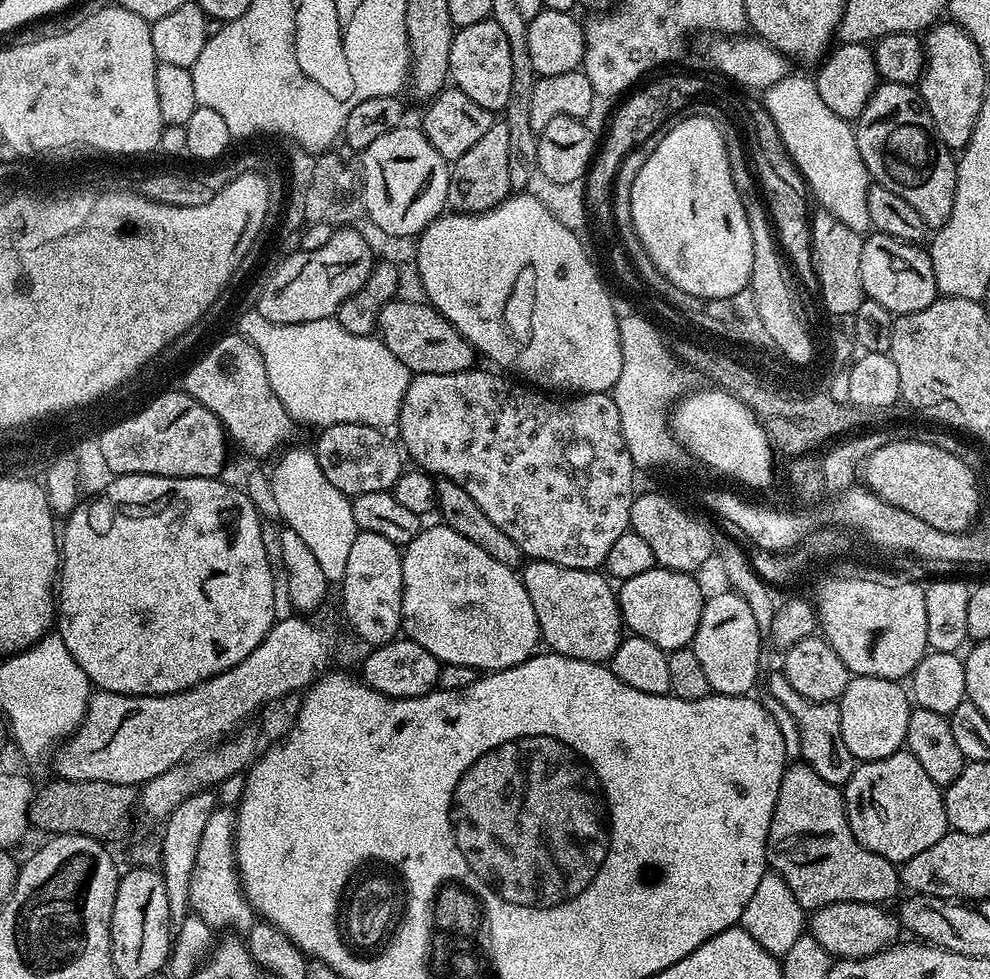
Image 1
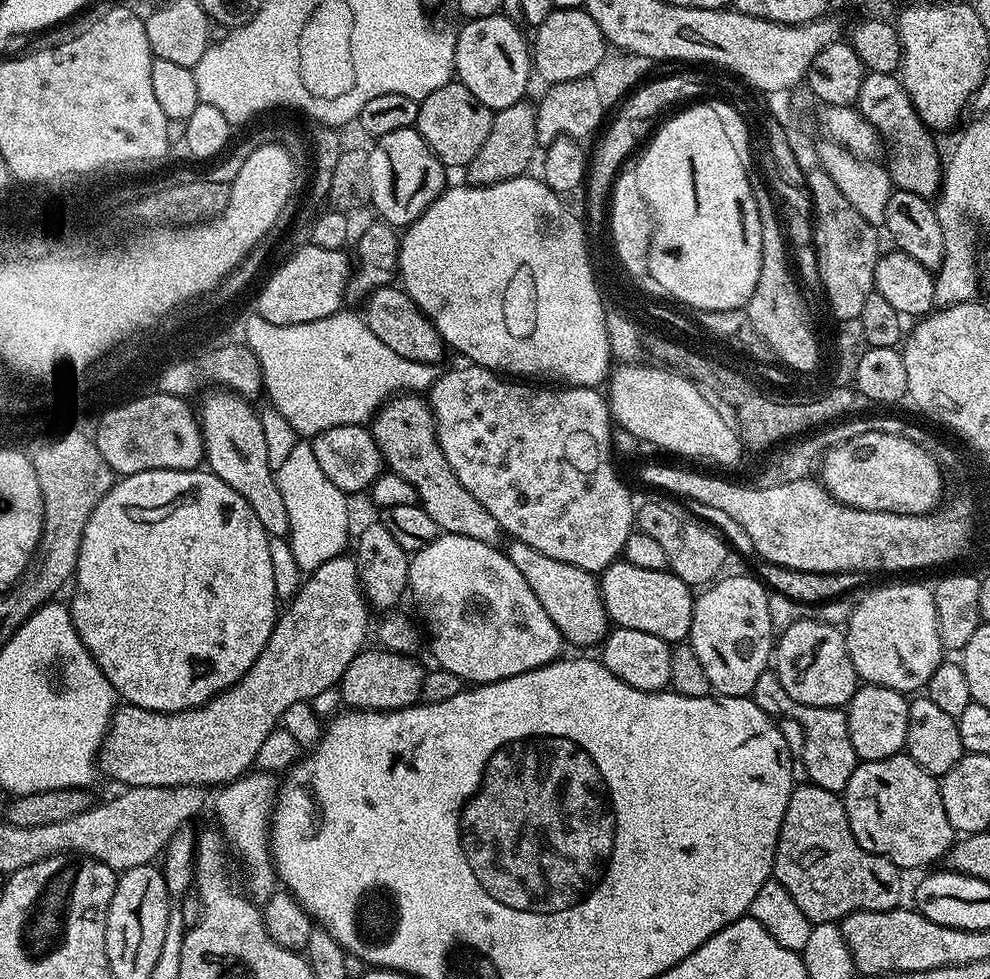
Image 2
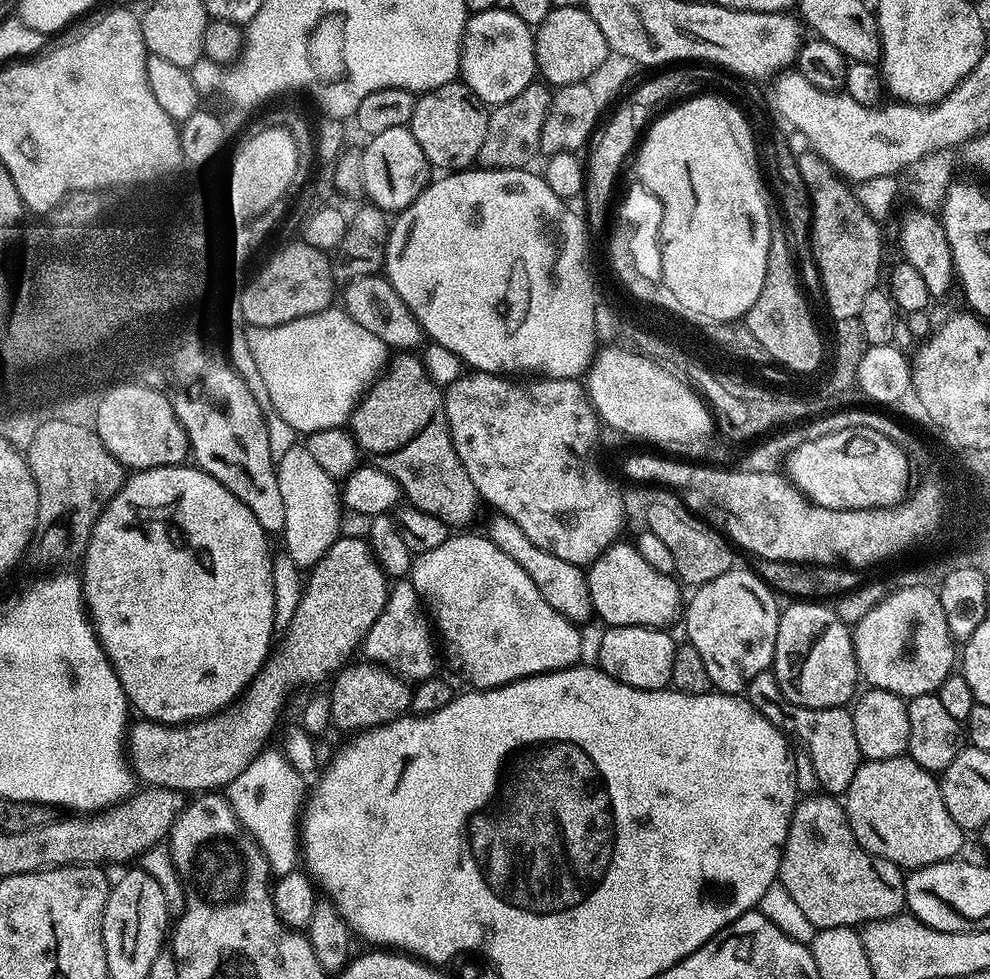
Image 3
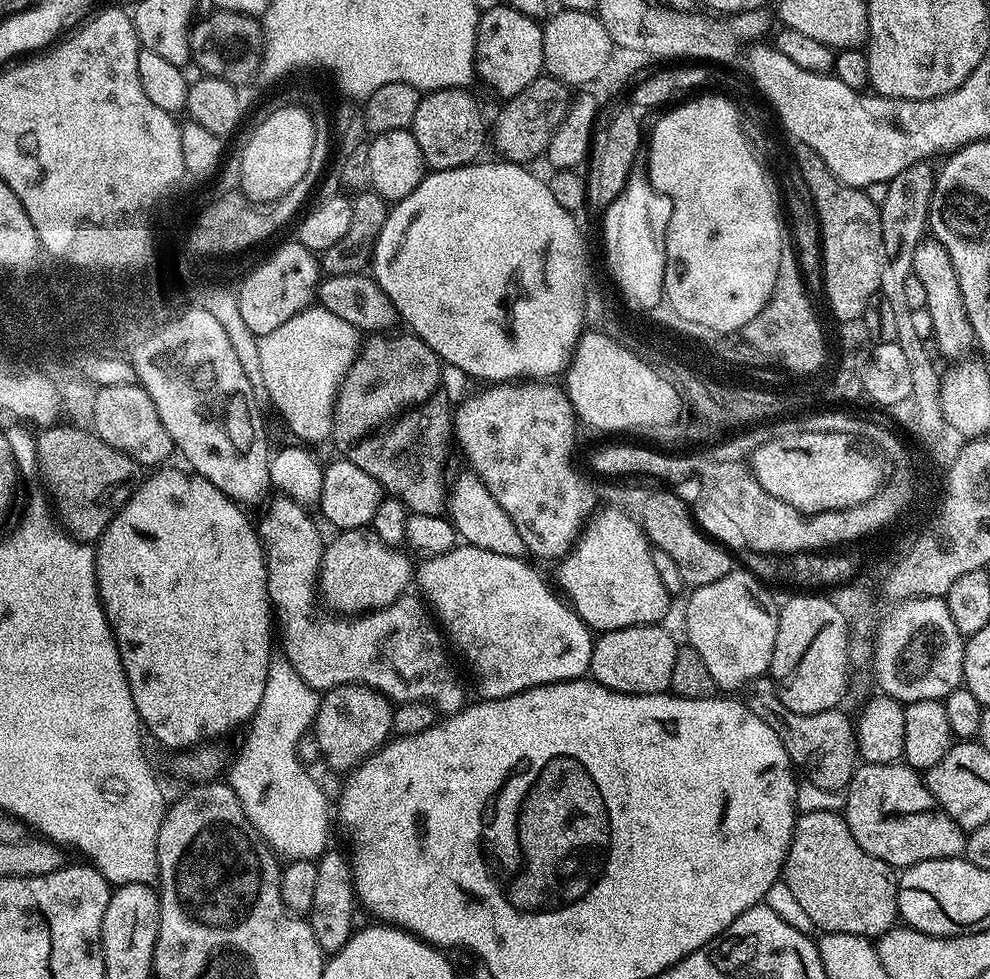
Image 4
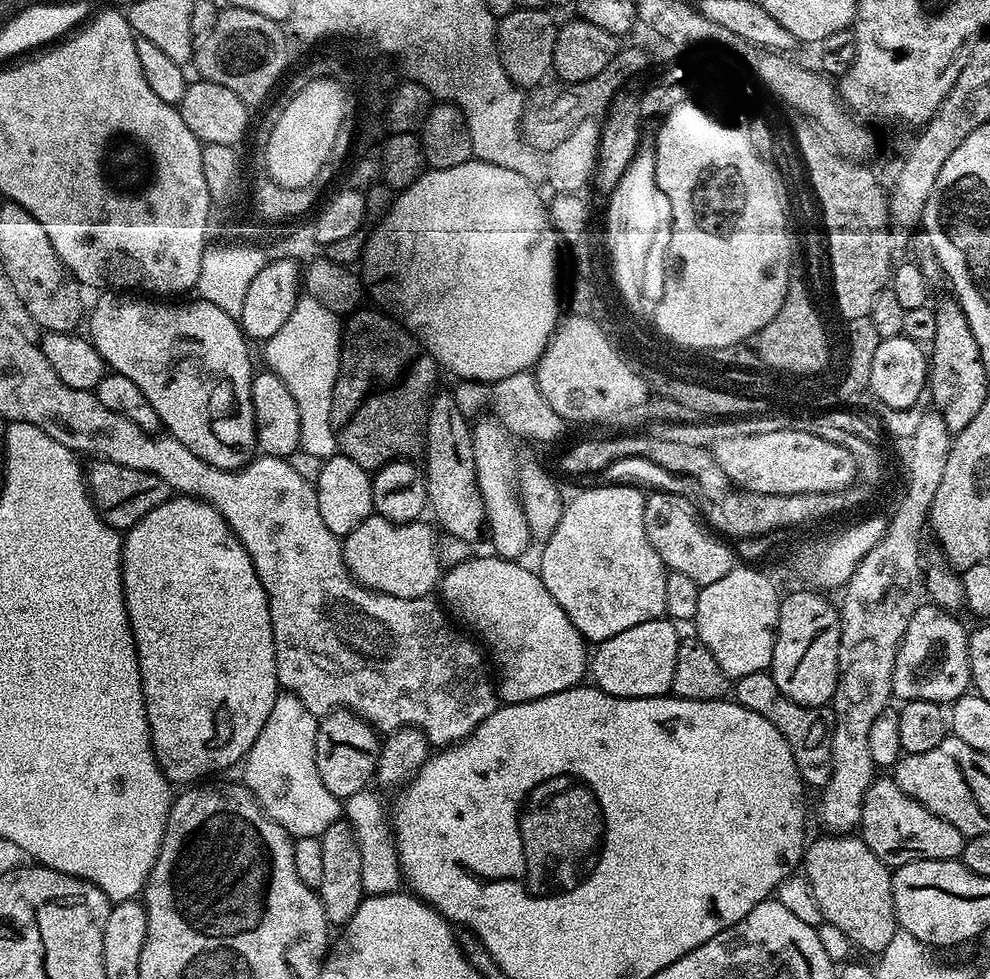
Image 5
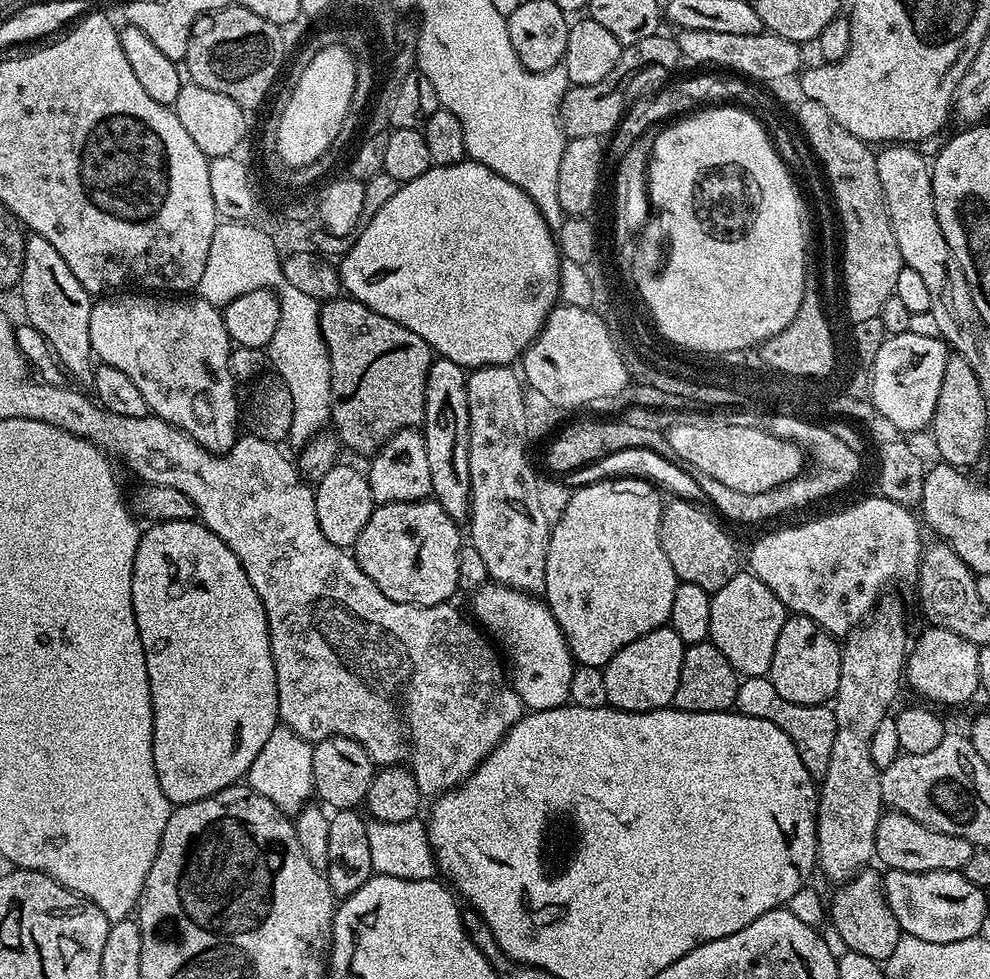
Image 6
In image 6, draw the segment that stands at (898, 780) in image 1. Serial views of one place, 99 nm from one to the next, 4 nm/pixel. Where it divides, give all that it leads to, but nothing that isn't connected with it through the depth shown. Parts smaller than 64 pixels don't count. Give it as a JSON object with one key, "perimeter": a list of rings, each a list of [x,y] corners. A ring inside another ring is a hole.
{"perimeter":[[[885,811],[877,826],[875,859],[898,872],[958,872],[970,862],[974,846],[966,838],[942,834],[901,812]]]}

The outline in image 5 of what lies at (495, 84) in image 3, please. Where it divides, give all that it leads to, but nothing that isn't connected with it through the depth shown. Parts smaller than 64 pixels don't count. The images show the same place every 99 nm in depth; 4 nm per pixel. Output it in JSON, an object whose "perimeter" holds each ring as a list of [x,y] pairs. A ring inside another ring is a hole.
{"perimeter":[[[516,8],[510,14],[499,17],[496,25],[496,48],[500,52],[500,61],[506,74],[512,79],[513,84],[521,90],[532,90],[543,85],[544,80],[553,71],[552,59],[554,58],[554,42],[558,31],[558,20],[544,8]]]}

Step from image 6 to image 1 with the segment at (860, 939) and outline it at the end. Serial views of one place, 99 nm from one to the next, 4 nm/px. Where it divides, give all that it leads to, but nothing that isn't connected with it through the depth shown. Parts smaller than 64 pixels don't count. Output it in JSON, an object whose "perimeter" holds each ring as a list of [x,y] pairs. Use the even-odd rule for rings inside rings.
{"perimeter":[[[795,764],[785,768],[782,786],[778,790],[778,802],[768,831],[767,867],[780,874],[805,910],[825,908],[834,902],[887,905],[887,900],[894,899],[896,891],[902,888],[897,865],[882,858],[882,854],[866,850],[858,838],[854,838],[844,809],[844,793],[837,785],[826,782],[826,778],[818,778],[818,774],[814,774],[814,770],[807,764]]]}

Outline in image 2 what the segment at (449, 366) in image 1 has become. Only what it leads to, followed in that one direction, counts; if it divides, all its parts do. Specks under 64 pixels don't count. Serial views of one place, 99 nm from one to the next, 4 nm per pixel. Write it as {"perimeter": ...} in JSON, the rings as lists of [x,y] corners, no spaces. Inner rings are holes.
{"perimeter":[[[389,286],[374,290],[363,305],[362,319],[365,324],[378,334],[381,342],[386,342],[394,354],[398,354],[407,360],[413,360],[419,364],[436,364],[446,353],[444,339],[438,334],[438,330],[432,325],[432,321],[426,318],[426,314],[417,306],[408,293],[400,286]]]}

